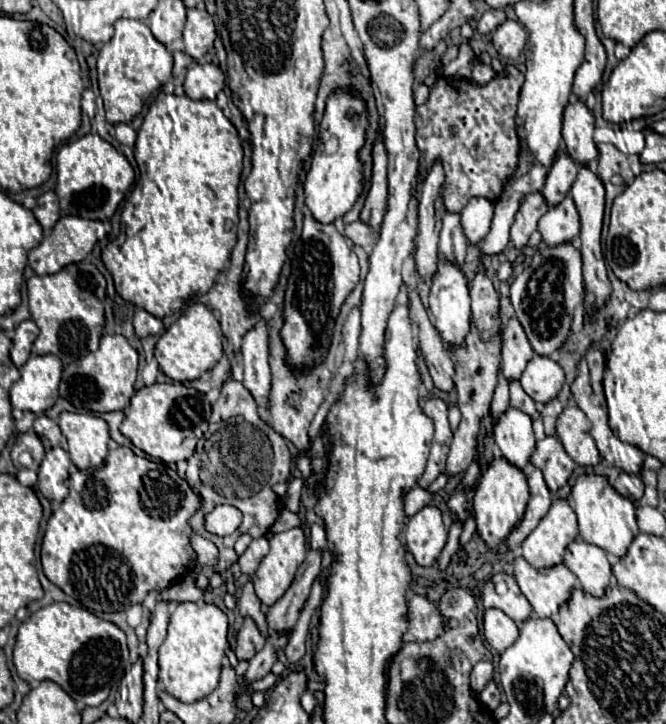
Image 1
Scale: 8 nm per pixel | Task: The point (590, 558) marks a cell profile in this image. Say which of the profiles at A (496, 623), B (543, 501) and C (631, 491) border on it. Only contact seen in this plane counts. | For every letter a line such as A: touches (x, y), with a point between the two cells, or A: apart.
A: apart
B: apart
C: apart

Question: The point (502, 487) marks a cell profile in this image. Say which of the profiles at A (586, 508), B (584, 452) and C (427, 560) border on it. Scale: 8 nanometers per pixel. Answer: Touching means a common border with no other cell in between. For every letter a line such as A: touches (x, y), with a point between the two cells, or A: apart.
A: apart
B: apart
C: apart

